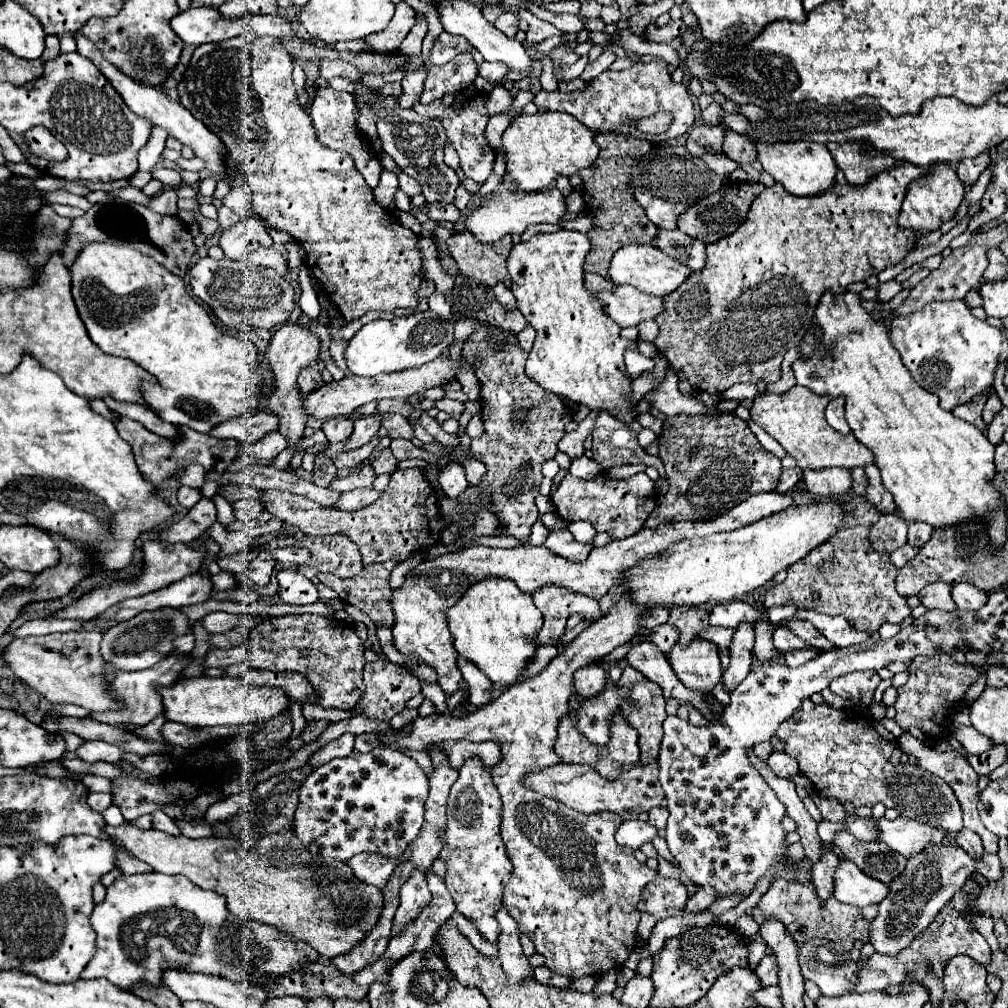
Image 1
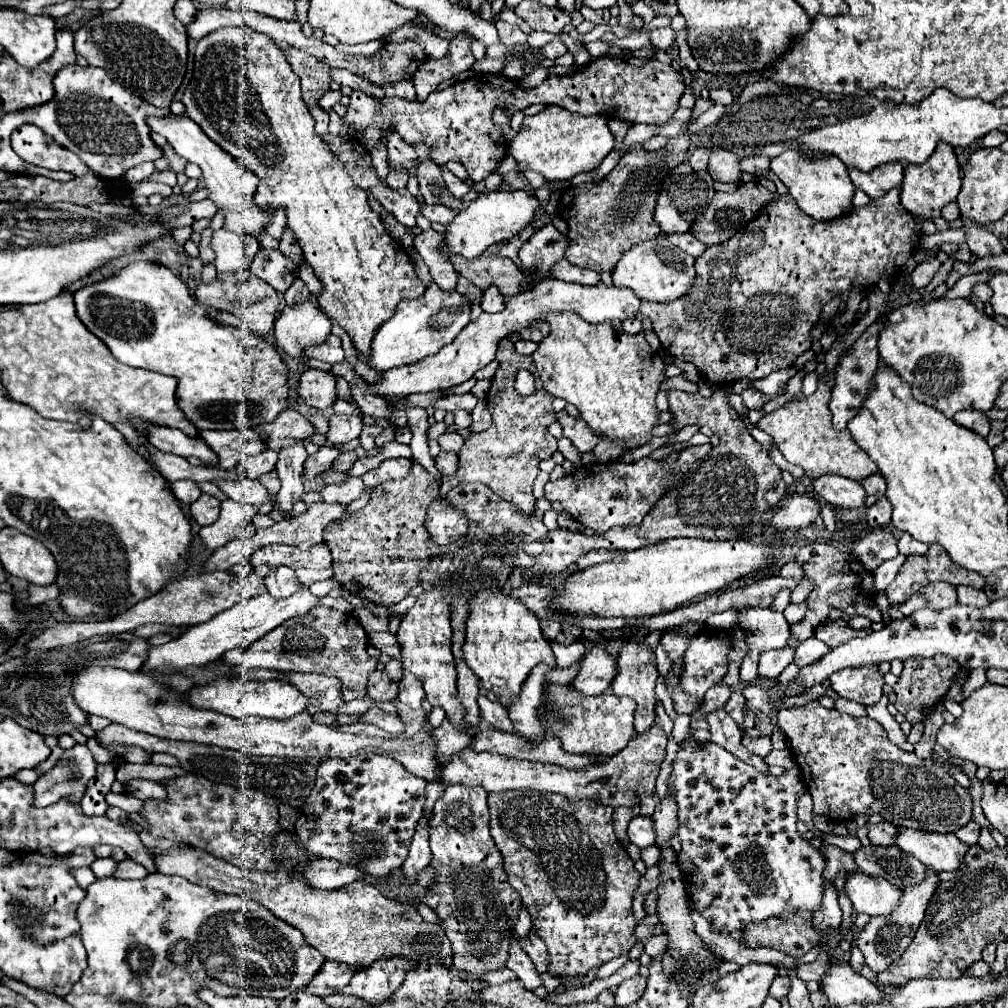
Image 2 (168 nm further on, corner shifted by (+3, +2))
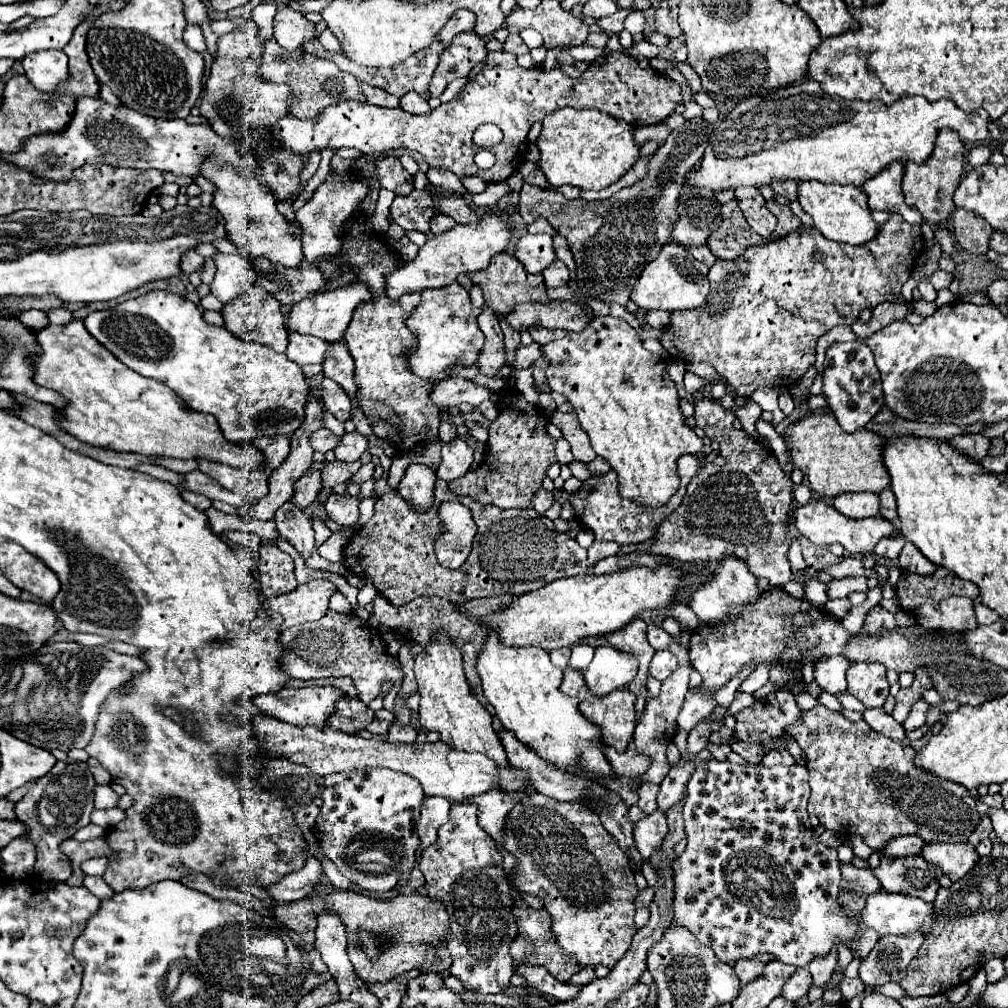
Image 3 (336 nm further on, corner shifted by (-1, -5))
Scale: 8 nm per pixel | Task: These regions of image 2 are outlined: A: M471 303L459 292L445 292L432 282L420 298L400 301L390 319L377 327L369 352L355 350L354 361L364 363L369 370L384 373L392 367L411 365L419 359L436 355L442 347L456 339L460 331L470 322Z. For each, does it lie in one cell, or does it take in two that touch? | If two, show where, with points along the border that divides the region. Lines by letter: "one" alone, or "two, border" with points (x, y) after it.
A: one

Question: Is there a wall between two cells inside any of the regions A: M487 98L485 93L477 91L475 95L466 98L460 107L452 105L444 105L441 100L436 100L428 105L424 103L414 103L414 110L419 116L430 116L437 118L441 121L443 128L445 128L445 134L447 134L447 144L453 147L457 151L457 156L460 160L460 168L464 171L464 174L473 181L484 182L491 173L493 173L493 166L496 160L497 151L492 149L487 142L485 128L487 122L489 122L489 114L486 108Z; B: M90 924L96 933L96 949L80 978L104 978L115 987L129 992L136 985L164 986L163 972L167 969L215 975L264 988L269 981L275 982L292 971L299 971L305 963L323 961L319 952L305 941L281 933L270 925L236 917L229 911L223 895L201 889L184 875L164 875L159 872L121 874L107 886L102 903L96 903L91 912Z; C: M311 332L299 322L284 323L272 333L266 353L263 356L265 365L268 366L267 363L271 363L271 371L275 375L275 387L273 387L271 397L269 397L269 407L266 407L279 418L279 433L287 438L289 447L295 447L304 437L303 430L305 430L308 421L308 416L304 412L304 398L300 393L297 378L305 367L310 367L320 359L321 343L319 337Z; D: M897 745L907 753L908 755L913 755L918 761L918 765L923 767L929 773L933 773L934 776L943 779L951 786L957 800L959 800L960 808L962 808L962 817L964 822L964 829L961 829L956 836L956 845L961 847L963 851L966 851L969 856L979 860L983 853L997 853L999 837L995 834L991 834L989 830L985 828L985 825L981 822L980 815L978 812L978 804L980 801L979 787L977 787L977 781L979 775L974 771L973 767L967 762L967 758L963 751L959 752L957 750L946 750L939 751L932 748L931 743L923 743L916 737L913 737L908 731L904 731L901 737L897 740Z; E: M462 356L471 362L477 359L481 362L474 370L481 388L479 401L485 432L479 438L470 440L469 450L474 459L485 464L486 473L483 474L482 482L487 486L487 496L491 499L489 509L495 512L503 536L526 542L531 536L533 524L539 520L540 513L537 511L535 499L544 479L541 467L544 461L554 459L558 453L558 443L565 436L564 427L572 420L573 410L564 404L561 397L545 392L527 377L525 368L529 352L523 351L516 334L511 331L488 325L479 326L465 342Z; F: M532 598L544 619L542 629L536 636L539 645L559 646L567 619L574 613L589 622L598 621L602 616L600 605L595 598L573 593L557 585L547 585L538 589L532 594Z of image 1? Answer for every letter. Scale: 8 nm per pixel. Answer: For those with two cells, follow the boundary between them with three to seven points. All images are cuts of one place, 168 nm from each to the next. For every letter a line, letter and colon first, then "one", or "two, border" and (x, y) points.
A: one
B: one
C: one
D: two, border (964, 828), (970, 829), (978, 836), (984, 851)
E: one
F: one

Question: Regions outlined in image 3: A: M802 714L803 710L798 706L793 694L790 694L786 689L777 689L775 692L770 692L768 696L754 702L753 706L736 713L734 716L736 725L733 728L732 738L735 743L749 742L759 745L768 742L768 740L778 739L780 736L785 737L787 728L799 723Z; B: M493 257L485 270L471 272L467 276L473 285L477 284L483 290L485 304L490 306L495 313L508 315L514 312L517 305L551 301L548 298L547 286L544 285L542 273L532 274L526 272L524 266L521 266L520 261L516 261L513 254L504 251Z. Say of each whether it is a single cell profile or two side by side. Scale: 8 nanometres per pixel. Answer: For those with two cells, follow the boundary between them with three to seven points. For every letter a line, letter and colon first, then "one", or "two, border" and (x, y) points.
A: one
B: one

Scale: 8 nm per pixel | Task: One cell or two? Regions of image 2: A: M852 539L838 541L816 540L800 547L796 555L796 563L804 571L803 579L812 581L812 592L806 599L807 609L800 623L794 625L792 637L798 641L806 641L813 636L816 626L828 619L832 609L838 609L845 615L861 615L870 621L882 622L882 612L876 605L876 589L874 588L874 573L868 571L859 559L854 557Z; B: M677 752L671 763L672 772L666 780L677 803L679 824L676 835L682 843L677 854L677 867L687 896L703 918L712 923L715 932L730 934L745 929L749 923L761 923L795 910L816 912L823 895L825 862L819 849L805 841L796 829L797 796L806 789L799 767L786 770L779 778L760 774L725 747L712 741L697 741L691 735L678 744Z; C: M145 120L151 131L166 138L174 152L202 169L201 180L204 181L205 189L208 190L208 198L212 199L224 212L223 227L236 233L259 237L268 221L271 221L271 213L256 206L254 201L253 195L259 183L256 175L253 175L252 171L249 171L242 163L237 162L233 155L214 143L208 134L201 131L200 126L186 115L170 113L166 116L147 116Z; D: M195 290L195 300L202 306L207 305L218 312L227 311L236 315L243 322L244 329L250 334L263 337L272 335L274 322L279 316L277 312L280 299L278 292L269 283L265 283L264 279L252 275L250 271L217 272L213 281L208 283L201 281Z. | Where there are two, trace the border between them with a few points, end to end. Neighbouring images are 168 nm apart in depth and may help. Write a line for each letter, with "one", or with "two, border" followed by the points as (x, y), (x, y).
A: one
B: one
C: one
D: one

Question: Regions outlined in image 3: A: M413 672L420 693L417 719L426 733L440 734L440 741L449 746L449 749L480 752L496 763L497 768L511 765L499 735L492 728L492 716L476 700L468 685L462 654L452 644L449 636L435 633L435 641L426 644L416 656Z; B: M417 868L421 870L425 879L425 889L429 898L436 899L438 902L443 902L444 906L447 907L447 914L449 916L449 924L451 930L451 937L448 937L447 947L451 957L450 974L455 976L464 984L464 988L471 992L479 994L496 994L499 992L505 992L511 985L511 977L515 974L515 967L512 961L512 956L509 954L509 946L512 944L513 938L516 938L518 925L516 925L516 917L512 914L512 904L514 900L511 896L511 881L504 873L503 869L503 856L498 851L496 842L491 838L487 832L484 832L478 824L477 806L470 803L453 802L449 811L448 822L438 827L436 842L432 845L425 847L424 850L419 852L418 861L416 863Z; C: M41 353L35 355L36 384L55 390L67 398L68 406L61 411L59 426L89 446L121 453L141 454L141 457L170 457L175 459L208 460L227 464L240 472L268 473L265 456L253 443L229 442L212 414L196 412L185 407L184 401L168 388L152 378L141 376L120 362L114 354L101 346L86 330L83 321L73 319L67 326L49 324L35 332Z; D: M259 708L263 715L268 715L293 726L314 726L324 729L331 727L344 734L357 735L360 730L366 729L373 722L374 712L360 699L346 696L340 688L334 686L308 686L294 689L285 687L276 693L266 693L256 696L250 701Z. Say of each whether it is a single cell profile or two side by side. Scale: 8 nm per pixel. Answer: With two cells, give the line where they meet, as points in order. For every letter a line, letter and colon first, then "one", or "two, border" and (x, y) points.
A: one
B: one
C: one
D: two, border (346, 697), (342, 697), (337, 702), (335, 711), (327, 720), (329, 726)

